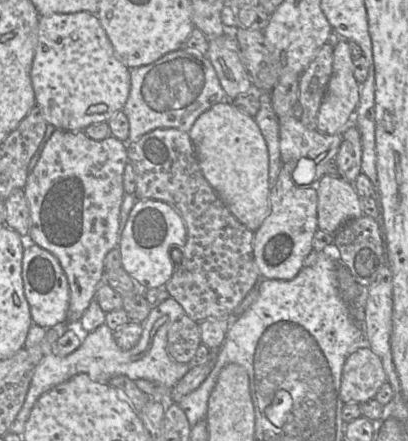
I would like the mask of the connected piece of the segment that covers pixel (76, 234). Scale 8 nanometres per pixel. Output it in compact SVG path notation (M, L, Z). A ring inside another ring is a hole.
M56 129L46 142L35 167L29 172L23 188L30 208L31 225L28 236L34 244L52 253L66 274L70 290L68 321L71 324L79 323L95 298L98 287L104 281L105 256L118 247L119 215L125 195L123 174L128 162L124 142L114 136L94 140L84 131Z

